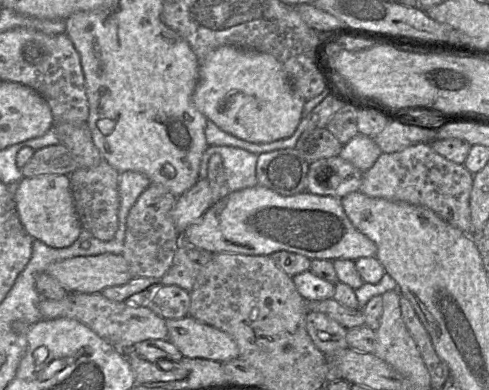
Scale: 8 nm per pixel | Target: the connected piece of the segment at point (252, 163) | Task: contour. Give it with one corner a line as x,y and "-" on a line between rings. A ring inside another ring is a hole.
231,146
206,148
200,161
199,179
207,178
208,161
214,154
218,154
222,159
227,192
251,188
258,184
255,173
258,155

